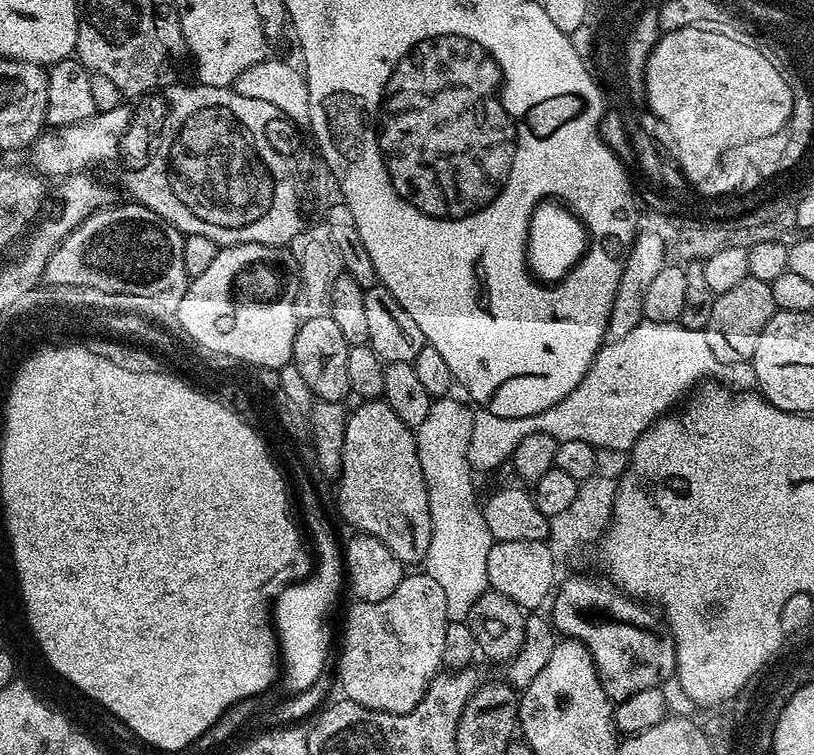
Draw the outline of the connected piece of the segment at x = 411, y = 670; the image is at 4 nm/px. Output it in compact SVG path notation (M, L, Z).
M416 570L413 574L406 574L398 582L398 586L394 586L394 594L389 594L386 598L382 598L382 602L366 602L365 600L356 600L353 608L349 610L348 617L344 620L344 649L340 652L340 672L338 668L338 684L344 687L343 695L349 700L353 700L355 704L361 704L367 708L373 708L379 712L389 712L390 714L406 714L410 710L414 710L414 706L418 706L418 702L422 702L422 698L427 694L430 685L437 679L438 673L441 671L444 659L442 658L442 646L446 642L446 630L449 626L448 607L446 606L446 590L442 590L442 586L438 586L438 582L434 582L434 578L430 578L427 571Z

